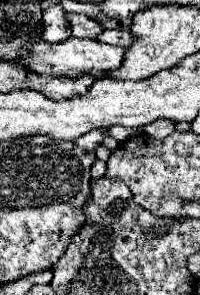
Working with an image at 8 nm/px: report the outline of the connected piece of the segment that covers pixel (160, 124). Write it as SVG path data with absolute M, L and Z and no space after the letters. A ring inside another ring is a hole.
M159 119L159 121L153 121L153 123L145 125L143 131L145 131L149 137L153 137L153 139L163 139L163 137L171 135L171 131L175 131L175 125L173 125L173 121Z

